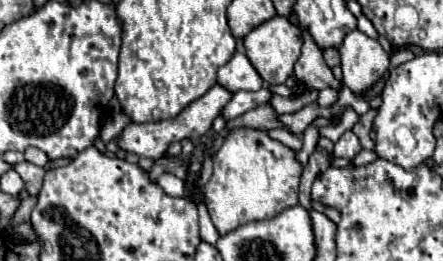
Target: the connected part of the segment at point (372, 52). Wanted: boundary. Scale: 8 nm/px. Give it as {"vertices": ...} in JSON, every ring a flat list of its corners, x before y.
{"vertices":[[361,31,347,33,339,53,345,75,343,85,347,85,355,95,361,95,365,89,369,89,389,67,389,57,377,39,371,39]]}

